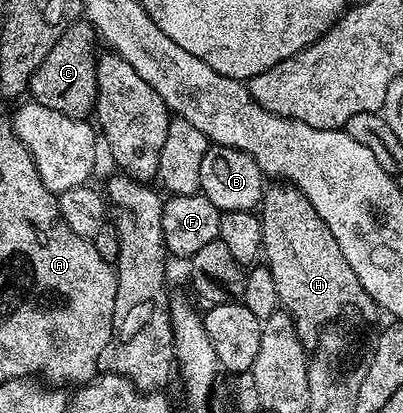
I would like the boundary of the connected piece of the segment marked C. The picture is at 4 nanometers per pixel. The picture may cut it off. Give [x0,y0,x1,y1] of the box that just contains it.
[28,19,97,119]

